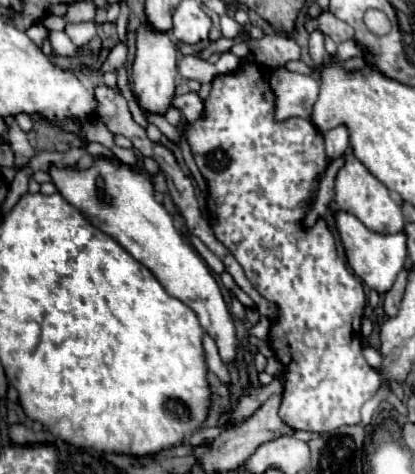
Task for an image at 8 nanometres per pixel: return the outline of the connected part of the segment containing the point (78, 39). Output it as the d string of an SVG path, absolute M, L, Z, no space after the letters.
M95 21L69 23L69 25L65 25L65 33L77 47L83 47L97 35L97 23Z

